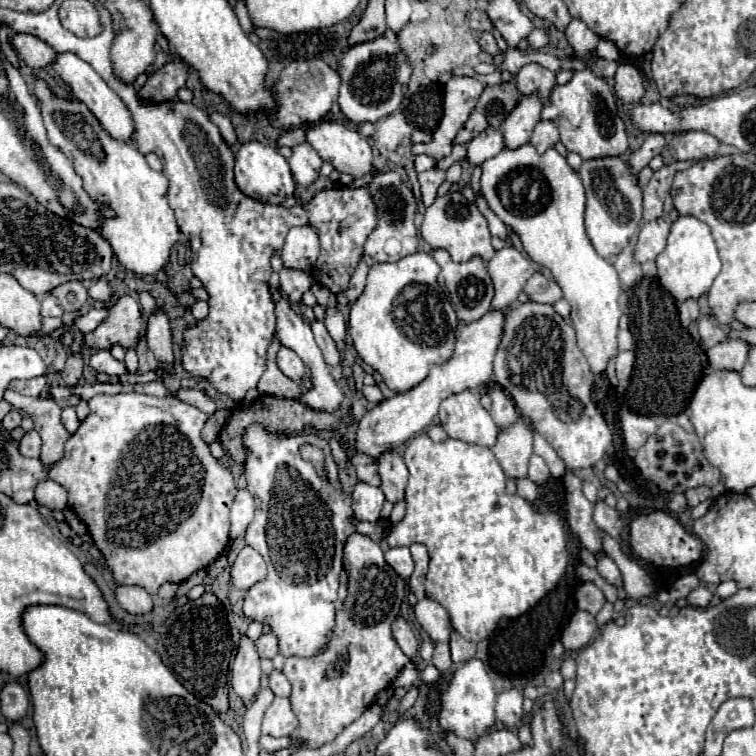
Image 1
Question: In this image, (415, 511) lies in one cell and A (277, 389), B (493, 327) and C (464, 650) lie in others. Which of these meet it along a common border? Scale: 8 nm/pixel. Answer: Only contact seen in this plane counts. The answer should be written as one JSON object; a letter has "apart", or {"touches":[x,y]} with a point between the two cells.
{"A":"apart","B":{"touches":[412,438]},"C":{"touches":[463,637]}}

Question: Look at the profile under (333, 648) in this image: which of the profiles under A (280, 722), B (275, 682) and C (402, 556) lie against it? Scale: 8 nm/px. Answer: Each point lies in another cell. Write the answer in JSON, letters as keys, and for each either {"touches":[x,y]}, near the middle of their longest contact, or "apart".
{"A":{"touches":[295,714]},"B":{"touches":[288,681]},"C":{"touches":[393,568]}}

